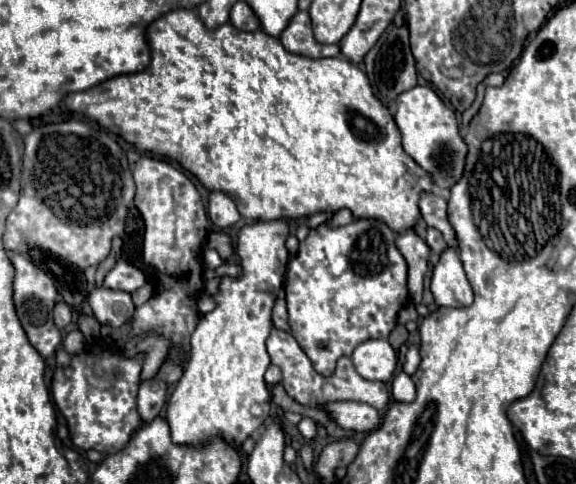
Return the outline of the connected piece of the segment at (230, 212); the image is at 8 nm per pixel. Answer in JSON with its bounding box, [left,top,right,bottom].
[209,191,239,229]

